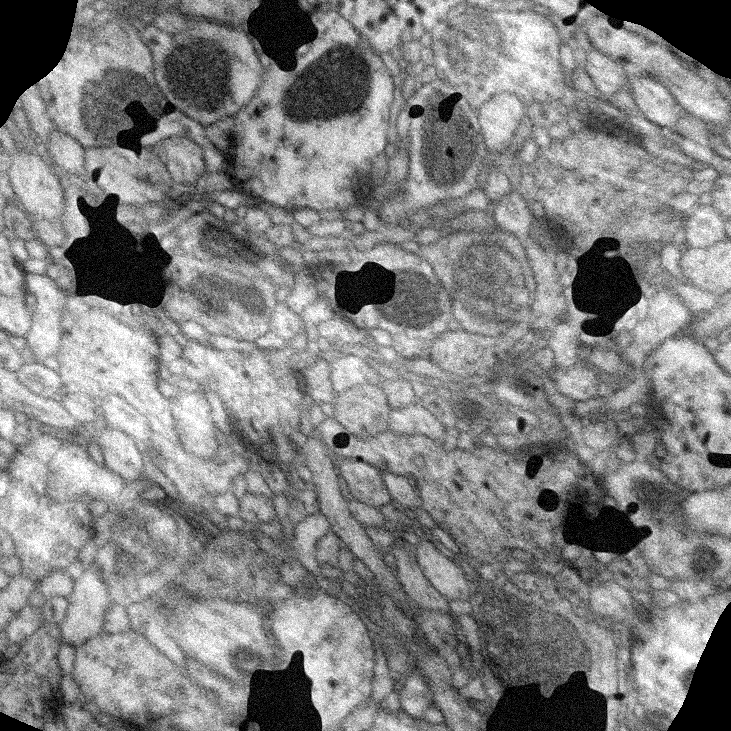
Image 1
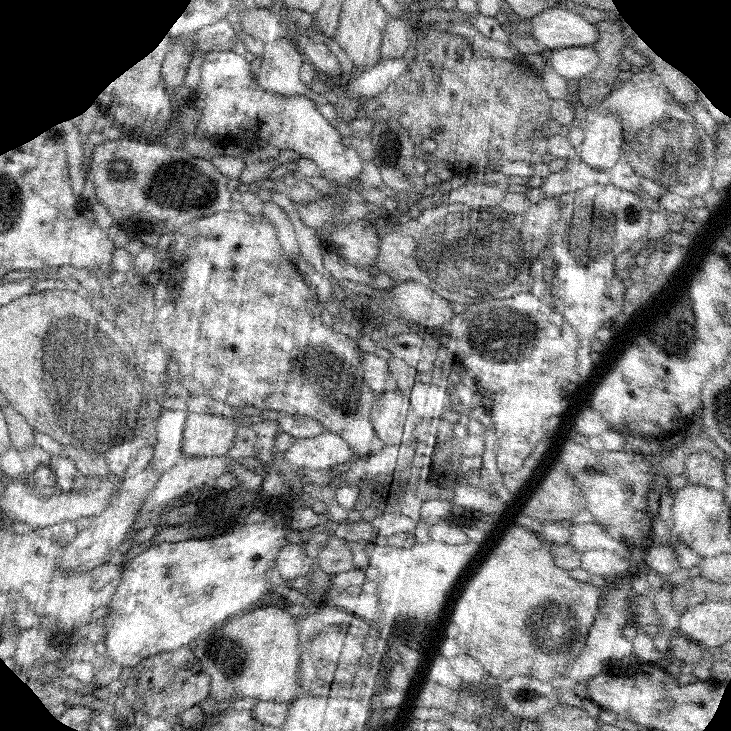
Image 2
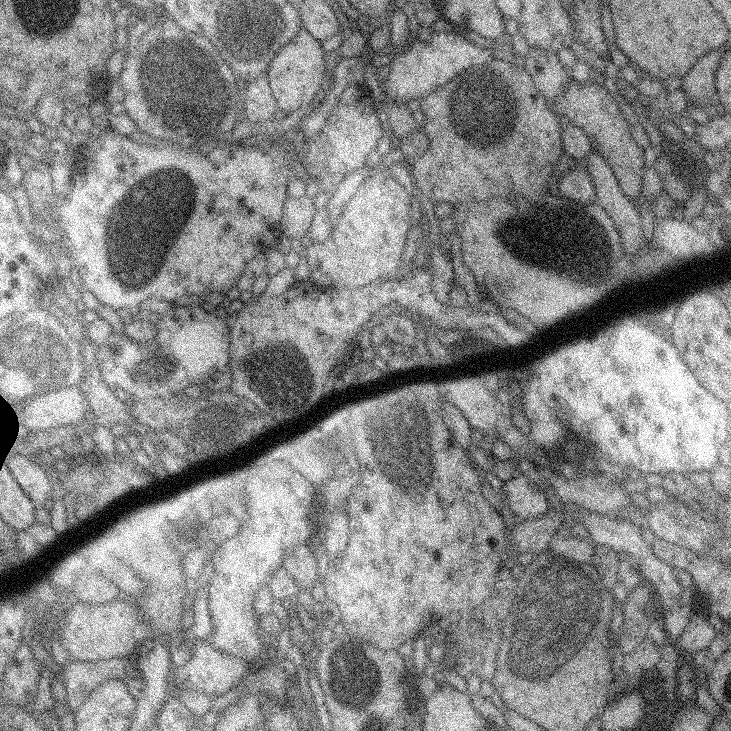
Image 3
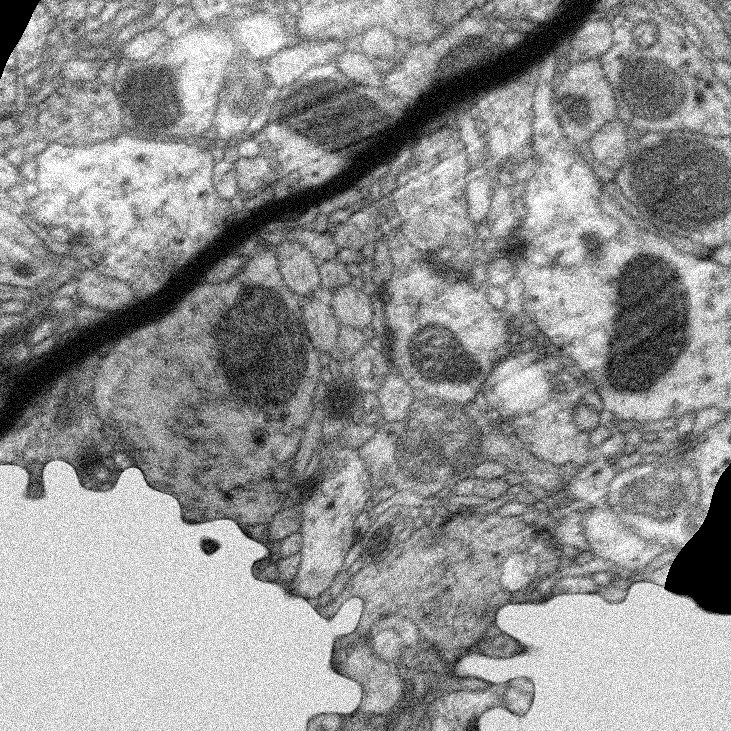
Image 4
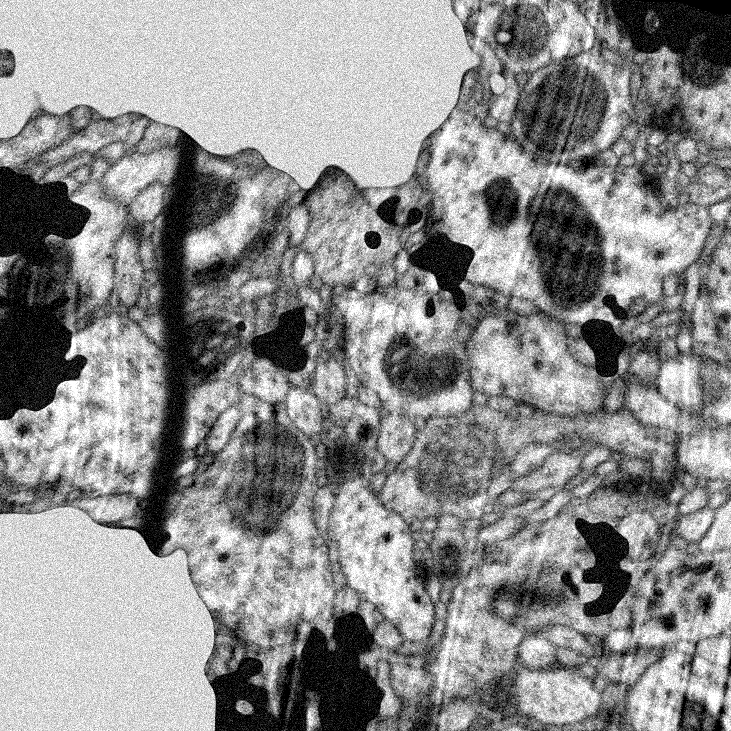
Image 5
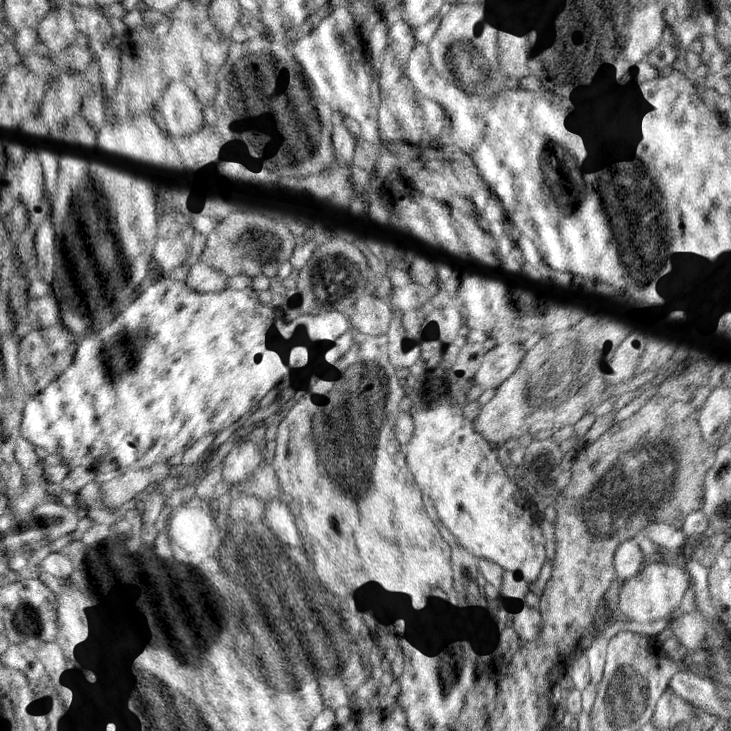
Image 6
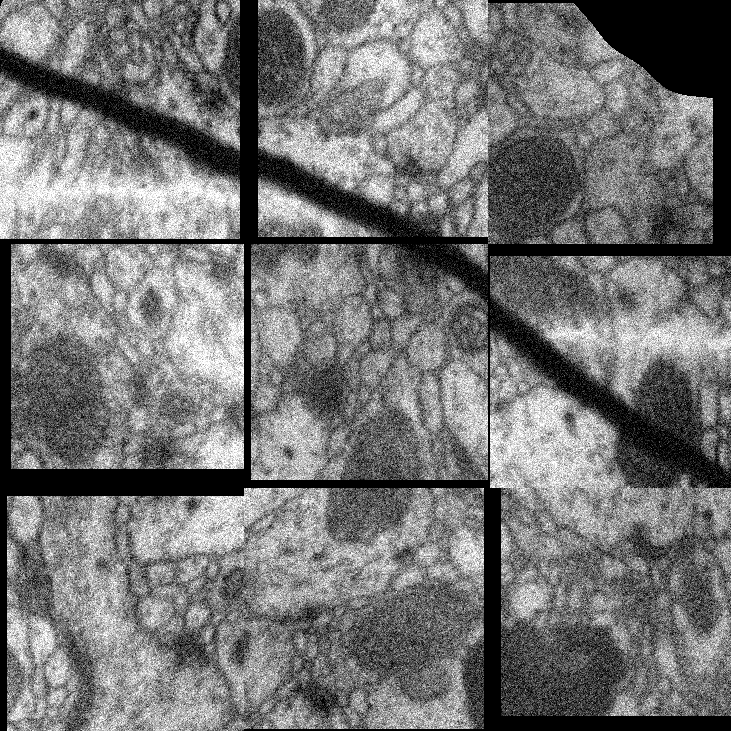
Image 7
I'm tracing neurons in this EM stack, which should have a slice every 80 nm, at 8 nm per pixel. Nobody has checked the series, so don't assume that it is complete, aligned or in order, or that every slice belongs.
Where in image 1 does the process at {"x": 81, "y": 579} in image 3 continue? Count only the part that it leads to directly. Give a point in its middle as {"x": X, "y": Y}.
{"x": 703, "y": 225}

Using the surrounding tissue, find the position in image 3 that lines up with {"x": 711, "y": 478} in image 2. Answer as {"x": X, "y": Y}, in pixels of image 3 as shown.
{"x": 264, "y": 95}

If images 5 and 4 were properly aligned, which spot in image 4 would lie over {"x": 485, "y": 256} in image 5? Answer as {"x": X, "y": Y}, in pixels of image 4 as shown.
{"x": 558, "y": 302}

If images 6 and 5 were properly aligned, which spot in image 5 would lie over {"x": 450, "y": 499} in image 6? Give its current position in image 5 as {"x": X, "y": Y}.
{"x": 354, "y": 555}

